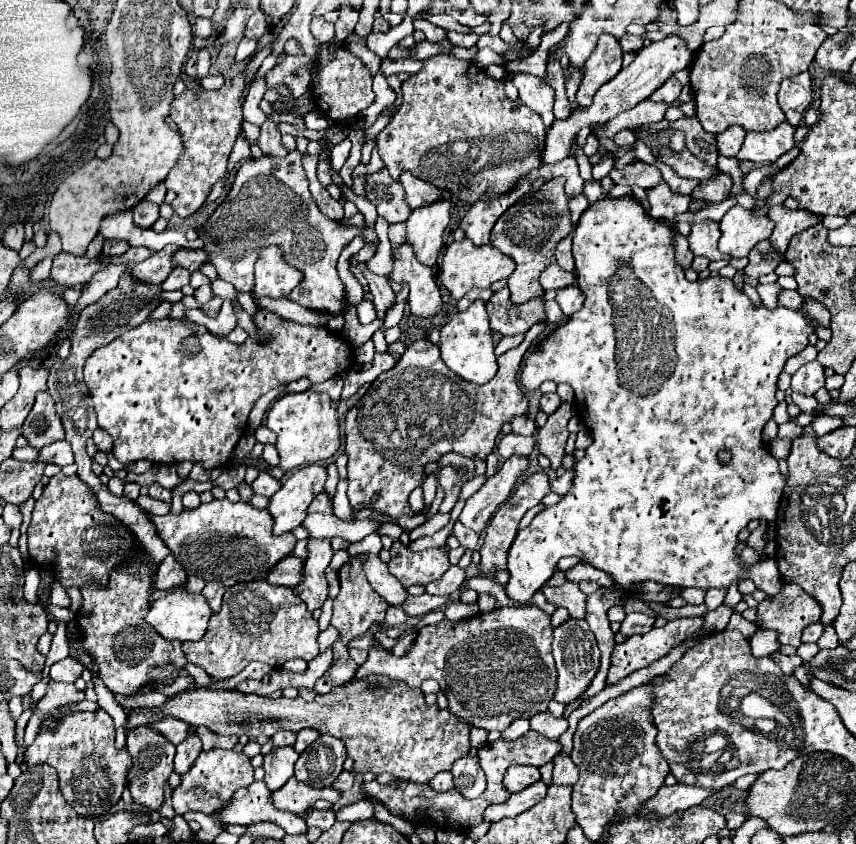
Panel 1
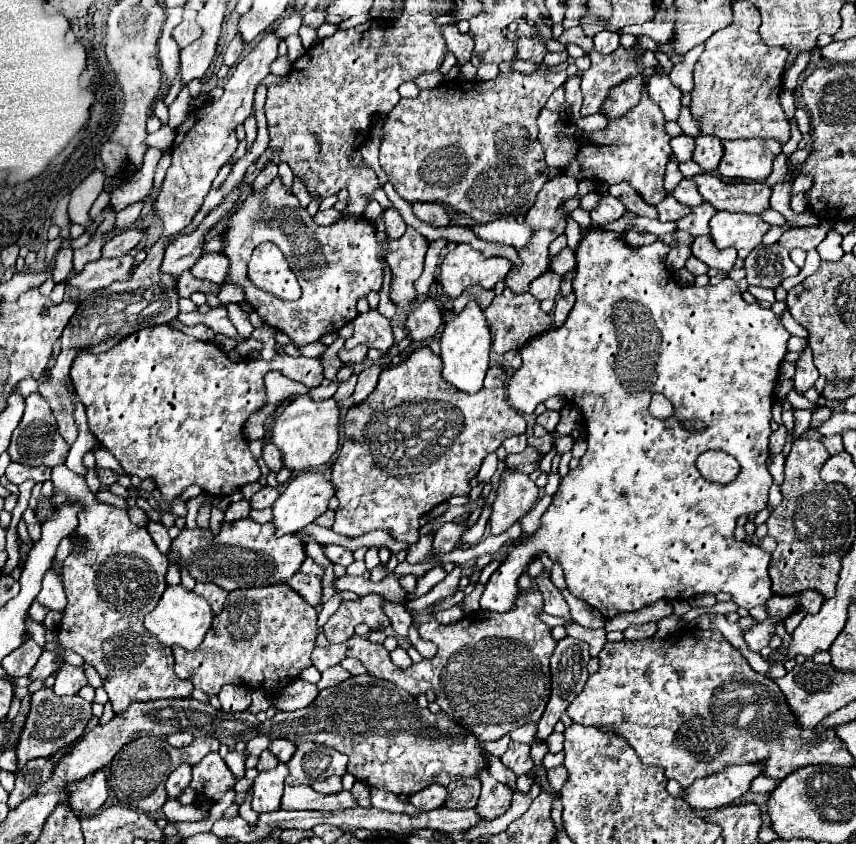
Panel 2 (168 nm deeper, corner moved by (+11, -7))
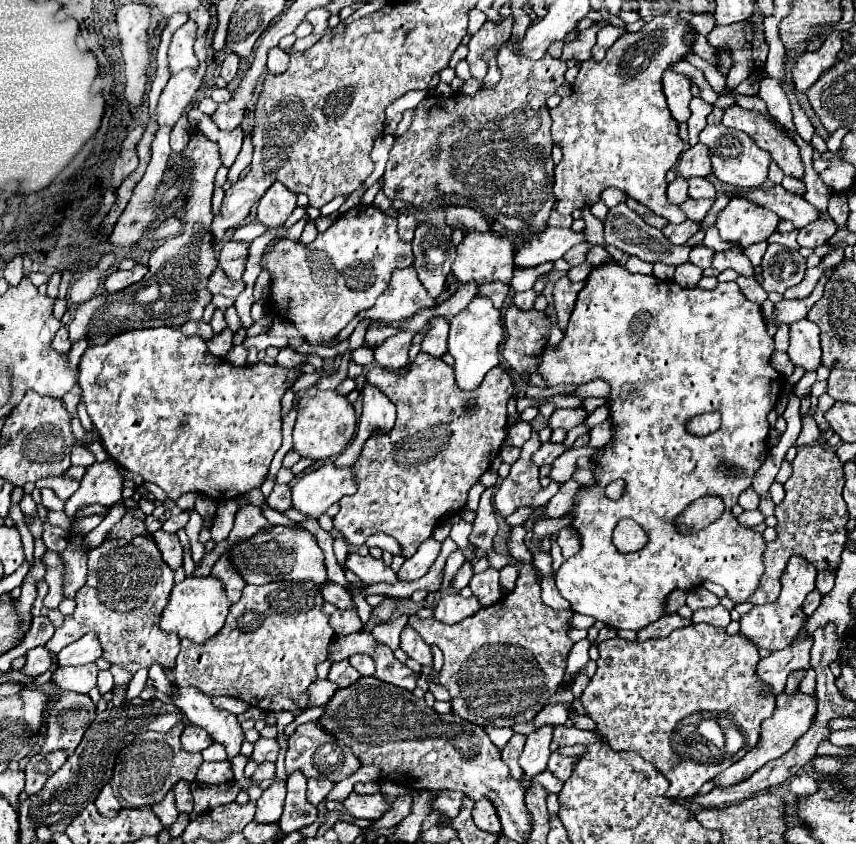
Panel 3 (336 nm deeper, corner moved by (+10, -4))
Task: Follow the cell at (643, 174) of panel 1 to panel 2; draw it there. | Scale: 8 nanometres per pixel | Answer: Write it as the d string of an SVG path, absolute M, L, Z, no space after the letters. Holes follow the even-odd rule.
M622 181L622 183L616 183L616 185L610 185L608 193L616 199L620 199L628 211L640 215L640 217L650 217L650 219L656 219L656 207L648 205L642 201L640 193L636 193L628 181Z

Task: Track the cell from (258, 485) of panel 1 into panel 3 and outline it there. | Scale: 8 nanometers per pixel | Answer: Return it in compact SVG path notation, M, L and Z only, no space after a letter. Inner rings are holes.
M275 484L271 496L267 498L269 508L277 512L285 512L291 508L291 486L289 484Z

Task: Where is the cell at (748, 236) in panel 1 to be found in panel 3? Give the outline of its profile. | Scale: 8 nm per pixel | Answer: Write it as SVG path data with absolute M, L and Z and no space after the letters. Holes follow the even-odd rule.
M743 196L731 202L717 214L717 230L723 240L737 242L743 248L767 240L779 224L779 216Z

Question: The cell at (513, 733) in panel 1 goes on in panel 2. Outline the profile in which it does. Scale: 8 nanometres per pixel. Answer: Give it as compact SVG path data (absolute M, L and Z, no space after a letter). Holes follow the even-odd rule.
M528 723L528 725L522 725L520 729L514 729L510 733L510 739L520 741L520 743L532 743L534 735L536 735L536 723Z

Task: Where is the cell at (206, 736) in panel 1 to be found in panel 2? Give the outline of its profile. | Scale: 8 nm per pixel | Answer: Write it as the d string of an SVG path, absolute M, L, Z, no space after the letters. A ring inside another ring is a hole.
M140 737L136 741L124 745L124 749L120 749L120 753L116 753L116 757L112 759L110 779L108 779L110 787L120 801L130 803L132 807L138 807L146 813L156 813L168 799L166 789L164 789L164 781L168 779L168 773L172 773L172 769L176 769L176 765L180 765L180 763L196 765L206 753L218 751L218 747L220 747L220 743L214 737L194 739L184 749L176 749L176 747L168 745L164 741L164 737Z

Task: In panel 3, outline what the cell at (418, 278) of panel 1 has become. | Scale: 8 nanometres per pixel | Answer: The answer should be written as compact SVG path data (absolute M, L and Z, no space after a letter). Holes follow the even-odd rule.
M441 316L433 318L431 330L425 334L421 350L431 354L433 358L441 358L447 352L447 332L449 332L449 322Z

